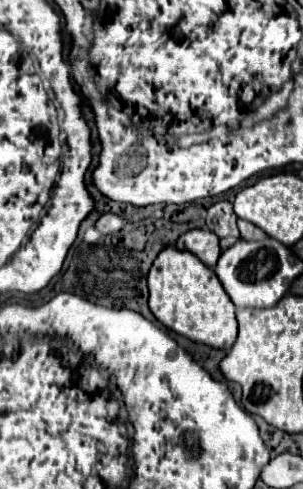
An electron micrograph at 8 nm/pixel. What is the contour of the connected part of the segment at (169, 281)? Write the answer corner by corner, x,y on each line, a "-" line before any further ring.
163,248
159,252
159,256
155,258
151,270
149,270
149,308
153,312
153,316
169,330
173,330
175,334
181,334
193,342
199,344
207,344
211,348
221,348
221,350
229,350
235,344
237,338
237,320
235,320
235,306
231,302
231,298
227,296
227,292
223,290
219,278
215,276
215,272
205,266
201,260
195,258
195,254
189,254
187,250
177,250
177,248

